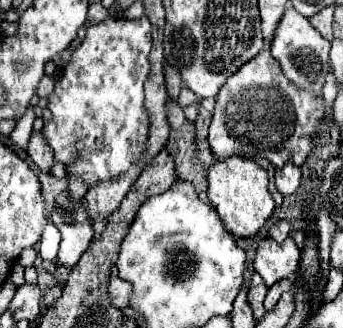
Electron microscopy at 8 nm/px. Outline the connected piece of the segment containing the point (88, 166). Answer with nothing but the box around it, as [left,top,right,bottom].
[43,16,151,186]

